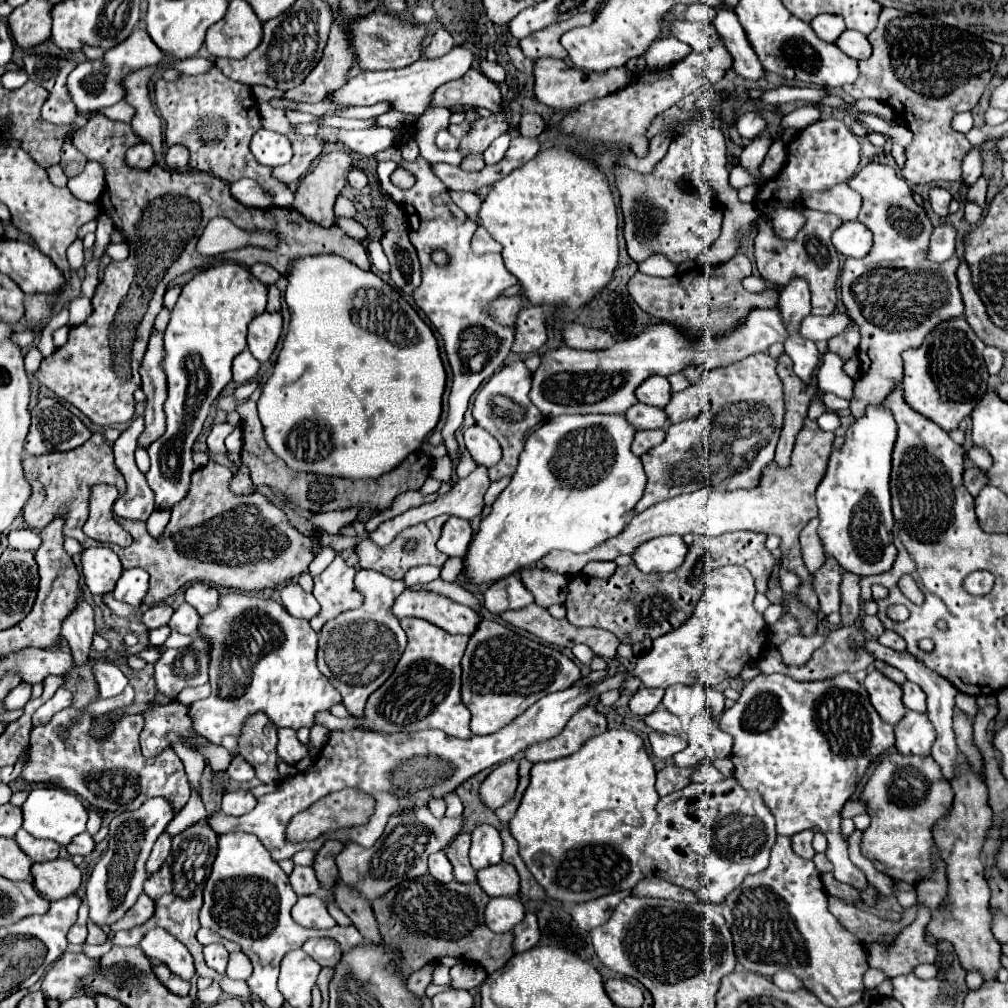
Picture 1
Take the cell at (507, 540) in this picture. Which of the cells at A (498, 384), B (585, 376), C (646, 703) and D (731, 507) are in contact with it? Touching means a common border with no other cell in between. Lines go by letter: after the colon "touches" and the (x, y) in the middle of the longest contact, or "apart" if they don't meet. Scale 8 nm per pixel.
A: touches (523, 446)
B: touches (584, 413)
C: apart
D: touches (590, 548)

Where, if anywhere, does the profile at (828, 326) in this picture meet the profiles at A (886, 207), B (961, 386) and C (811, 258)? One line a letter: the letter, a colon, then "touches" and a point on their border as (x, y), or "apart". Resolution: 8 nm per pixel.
A: touches (850, 317)
B: apart
C: touches (823, 314)

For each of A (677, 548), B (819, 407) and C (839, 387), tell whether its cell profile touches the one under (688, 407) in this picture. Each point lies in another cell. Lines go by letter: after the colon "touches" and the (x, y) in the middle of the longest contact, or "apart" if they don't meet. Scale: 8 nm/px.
A: apart
B: apart
C: apart

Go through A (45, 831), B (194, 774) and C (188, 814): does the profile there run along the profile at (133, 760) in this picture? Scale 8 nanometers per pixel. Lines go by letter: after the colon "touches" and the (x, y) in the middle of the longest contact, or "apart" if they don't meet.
A: touches (70, 792)
B: touches (182, 765)
C: touches (186, 801)

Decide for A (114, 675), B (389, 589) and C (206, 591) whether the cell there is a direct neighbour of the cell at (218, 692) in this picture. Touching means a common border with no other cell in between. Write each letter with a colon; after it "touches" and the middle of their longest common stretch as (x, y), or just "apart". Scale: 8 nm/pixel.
A: apart
B: touches (323, 673)
C: touches (215, 607)

